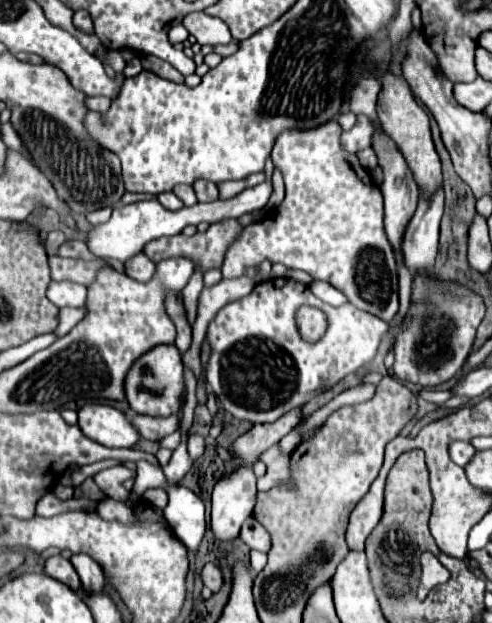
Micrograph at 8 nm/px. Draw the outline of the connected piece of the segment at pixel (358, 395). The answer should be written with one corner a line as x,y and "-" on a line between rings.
361,384
337,395
337,397
332,399
329,403
320,407
318,411
314,411
304,423
298,425
298,429
300,429
300,439
302,439
310,429
314,429
314,425
320,425
320,423
322,423
328,415
336,411
336,409
344,405
355,405
367,401
374,396
375,391
375,385

